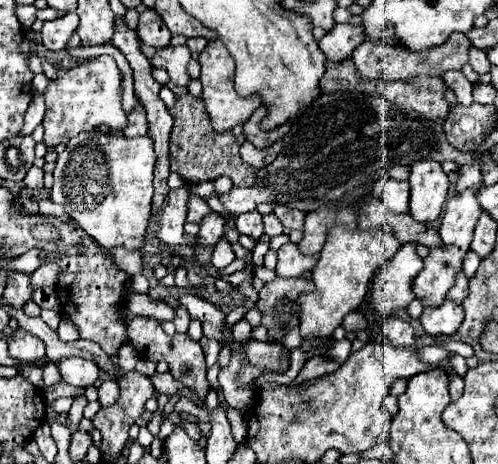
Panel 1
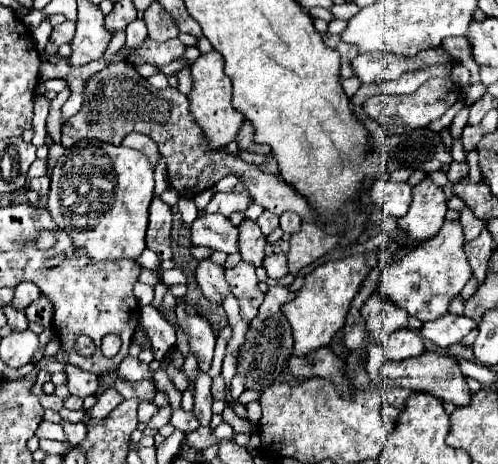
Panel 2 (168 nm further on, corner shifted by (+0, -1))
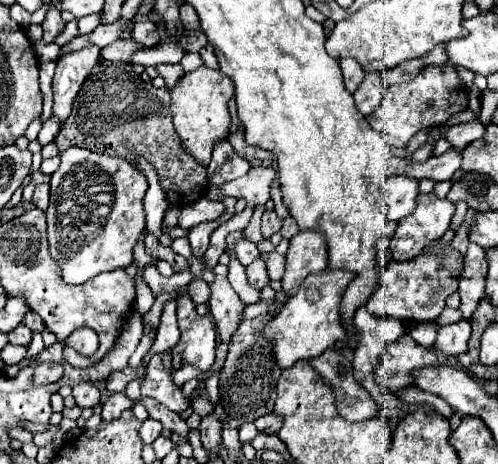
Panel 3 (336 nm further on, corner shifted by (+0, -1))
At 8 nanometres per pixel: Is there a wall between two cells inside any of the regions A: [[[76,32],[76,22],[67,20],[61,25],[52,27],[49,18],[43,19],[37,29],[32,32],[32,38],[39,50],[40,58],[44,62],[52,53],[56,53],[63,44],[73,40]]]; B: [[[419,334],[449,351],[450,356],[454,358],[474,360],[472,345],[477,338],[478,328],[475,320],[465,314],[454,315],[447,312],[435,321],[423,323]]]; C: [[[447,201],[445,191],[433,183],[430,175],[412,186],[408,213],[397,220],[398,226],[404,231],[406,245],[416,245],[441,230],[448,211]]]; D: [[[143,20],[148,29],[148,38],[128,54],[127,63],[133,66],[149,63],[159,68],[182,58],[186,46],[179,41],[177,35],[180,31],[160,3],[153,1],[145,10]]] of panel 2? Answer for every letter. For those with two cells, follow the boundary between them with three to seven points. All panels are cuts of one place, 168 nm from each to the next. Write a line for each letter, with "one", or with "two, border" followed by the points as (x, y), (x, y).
A: two, border (53, 27), (48, 36), (48, 41), (40, 54)
B: two, border (476, 327), (460, 341), (450, 344), (445, 348)
C: one
D: two, border (177, 37), (174, 36), (162, 42), (148, 38)

